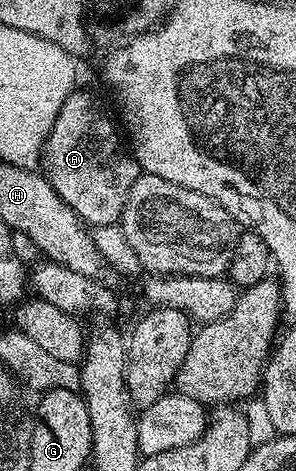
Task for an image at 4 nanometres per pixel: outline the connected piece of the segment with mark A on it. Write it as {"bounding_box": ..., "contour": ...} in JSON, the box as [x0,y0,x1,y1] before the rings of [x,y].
{"bounding_box":[39,91,139,225],"contour":[[[73,91],[67,102],[63,102],[63,110],[59,110],[59,118],[55,118],[55,126],[41,154],[39,168],[55,194],[88,225],[117,224],[139,169],[115,120],[113,125],[112,118],[81,91]]]}

